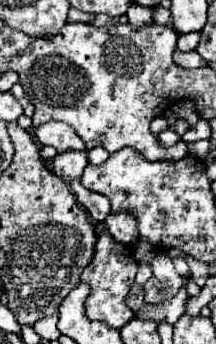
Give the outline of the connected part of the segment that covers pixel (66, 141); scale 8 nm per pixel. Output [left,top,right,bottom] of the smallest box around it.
[34,122,84,152]

